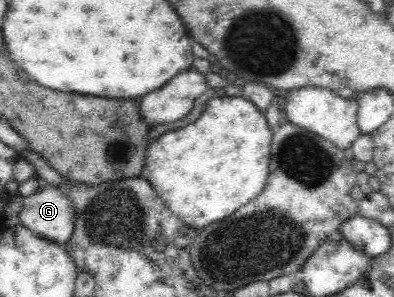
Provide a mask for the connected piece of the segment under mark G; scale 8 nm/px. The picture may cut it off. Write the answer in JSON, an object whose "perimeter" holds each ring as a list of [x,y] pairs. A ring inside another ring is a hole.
{"perimeter":[[[47,185],[22,202],[18,219],[23,227],[60,246],[69,240],[75,213],[71,201],[61,193],[61,189]]]}

